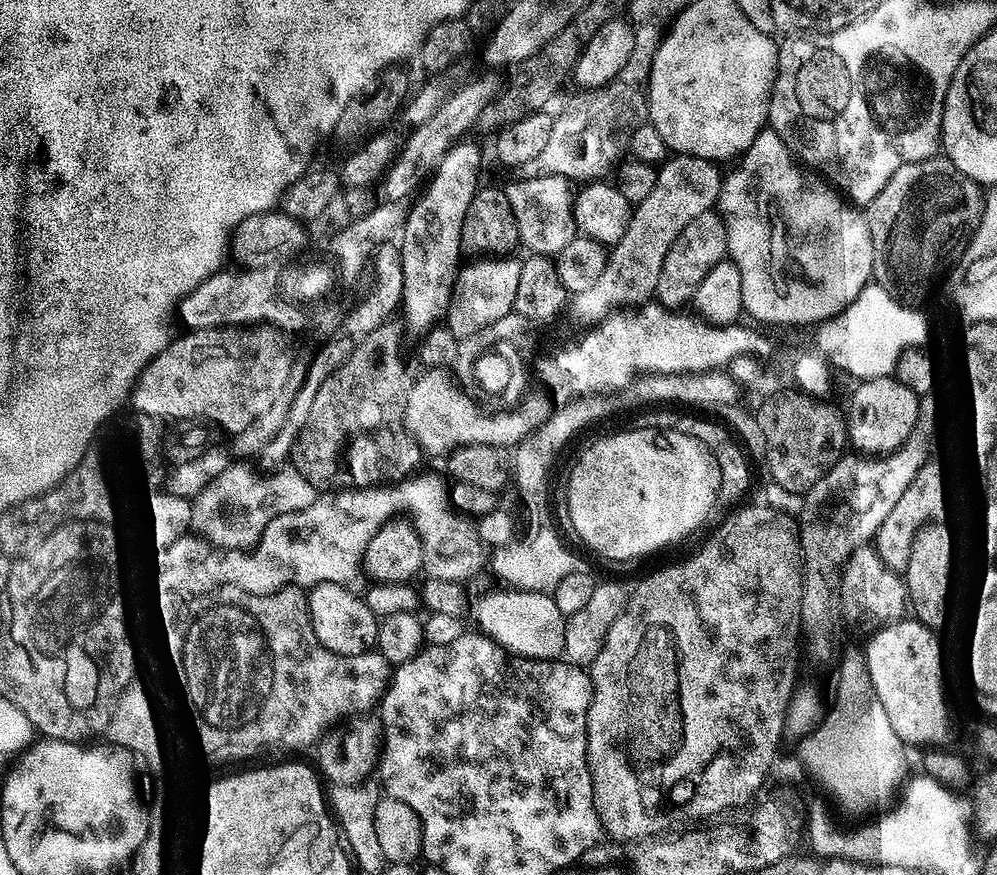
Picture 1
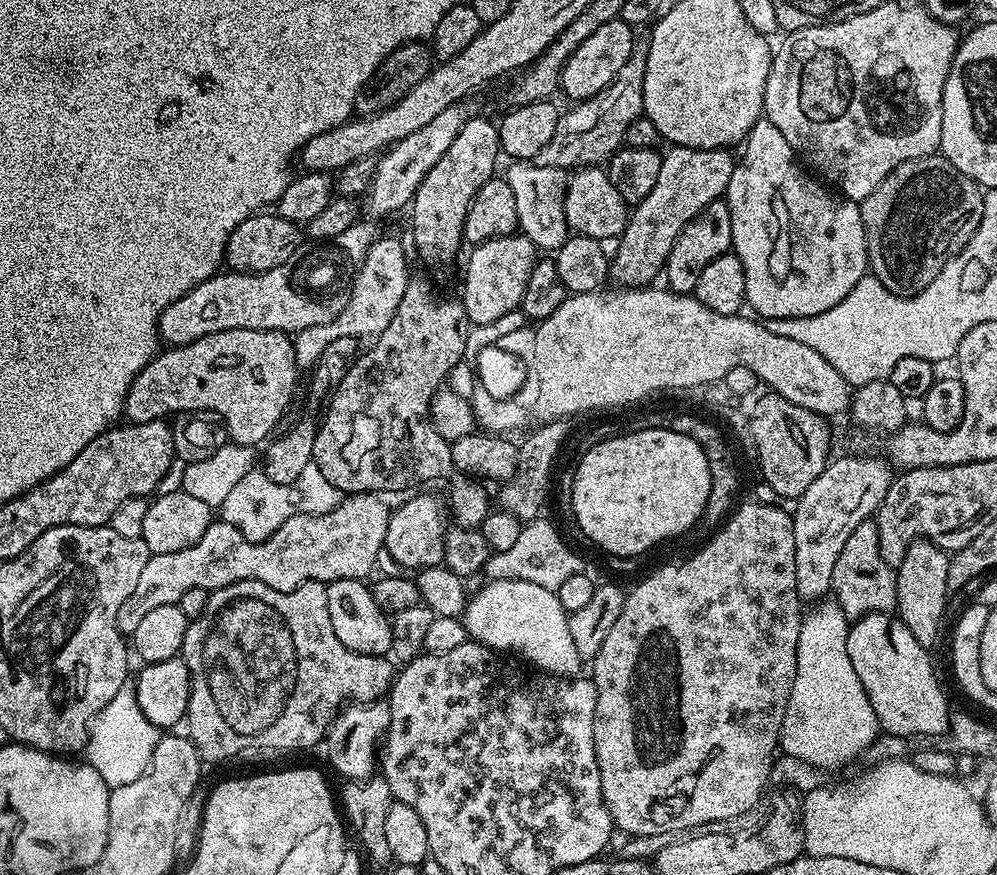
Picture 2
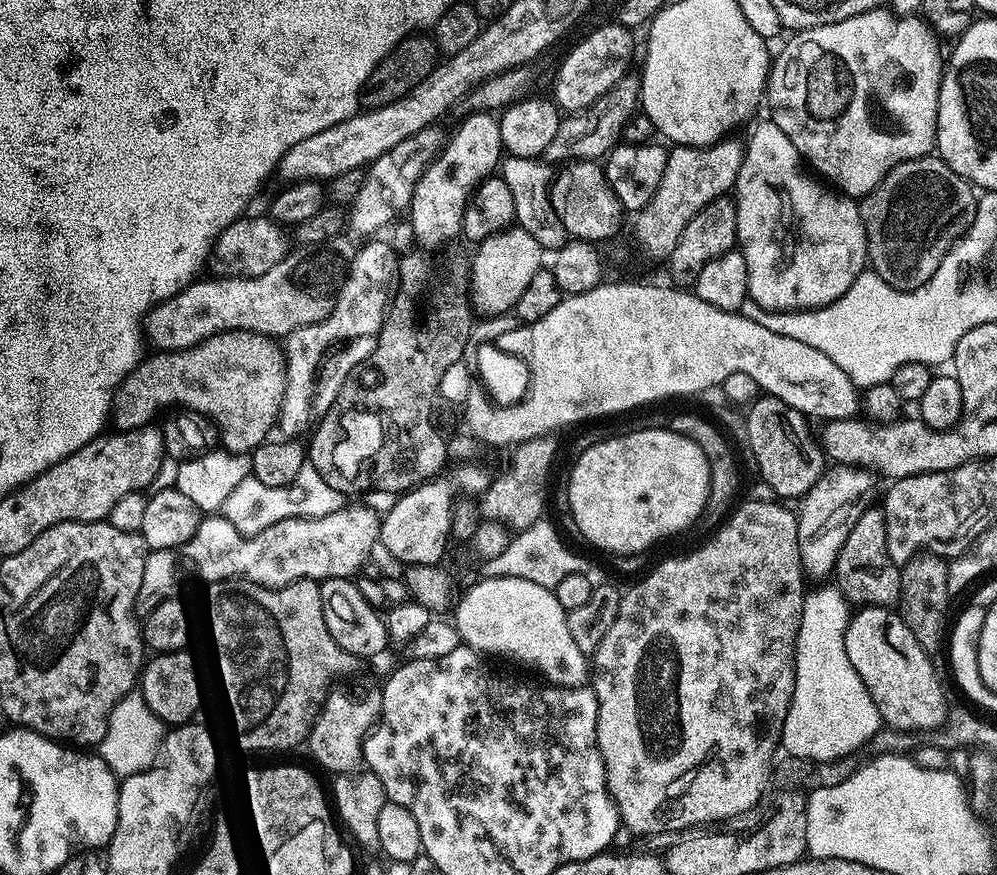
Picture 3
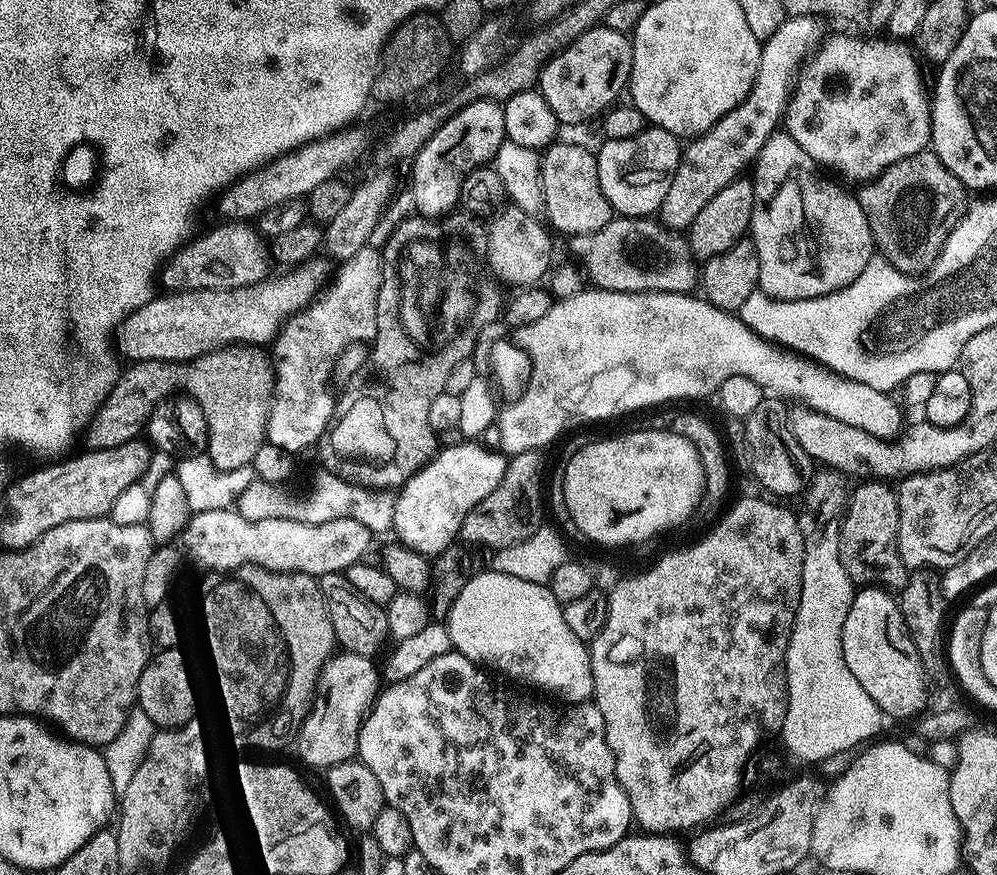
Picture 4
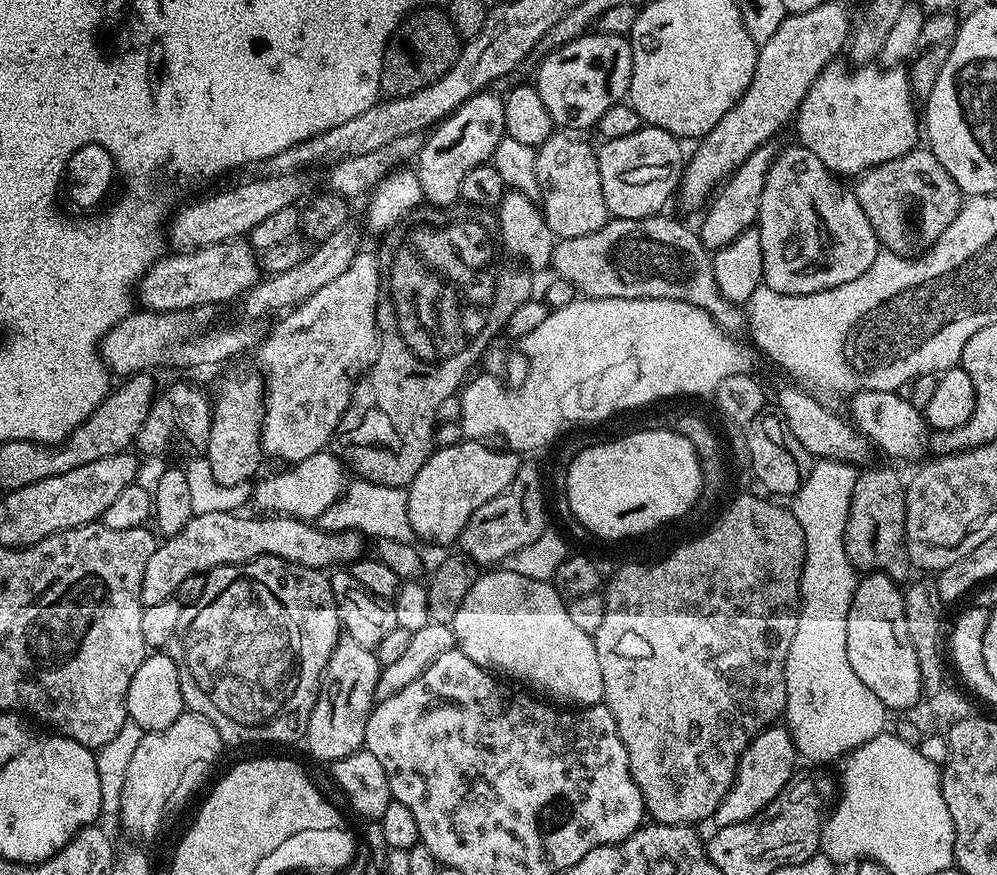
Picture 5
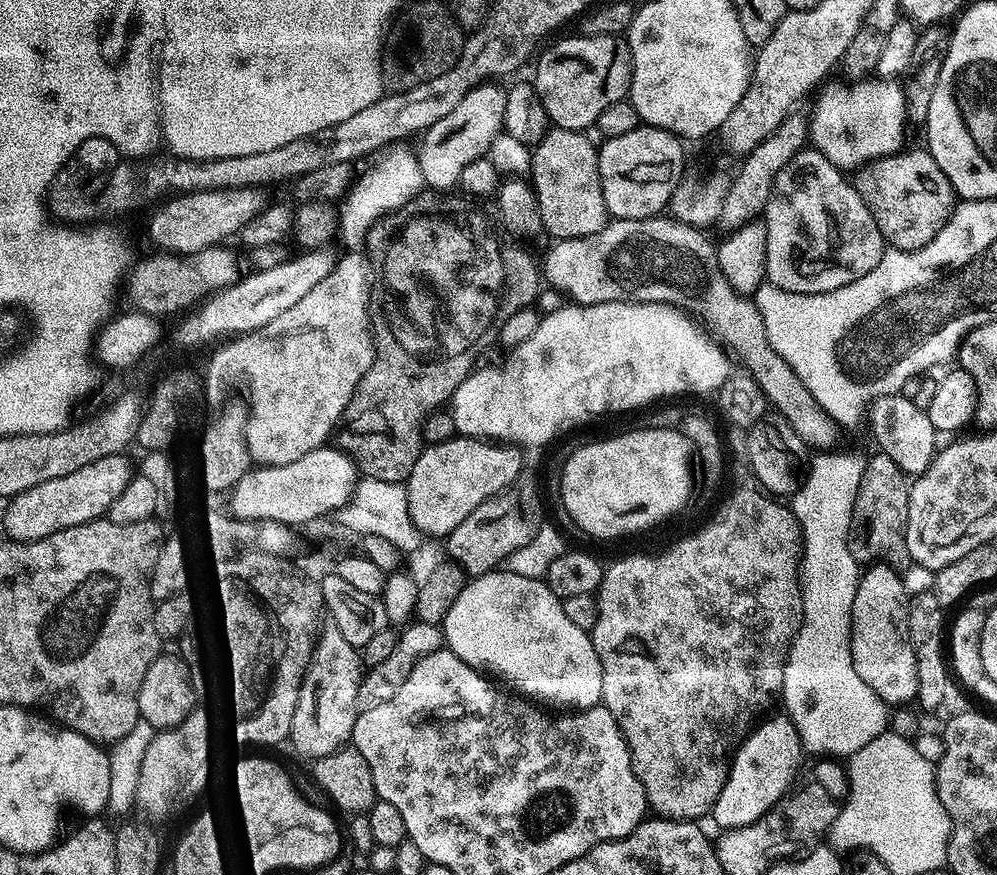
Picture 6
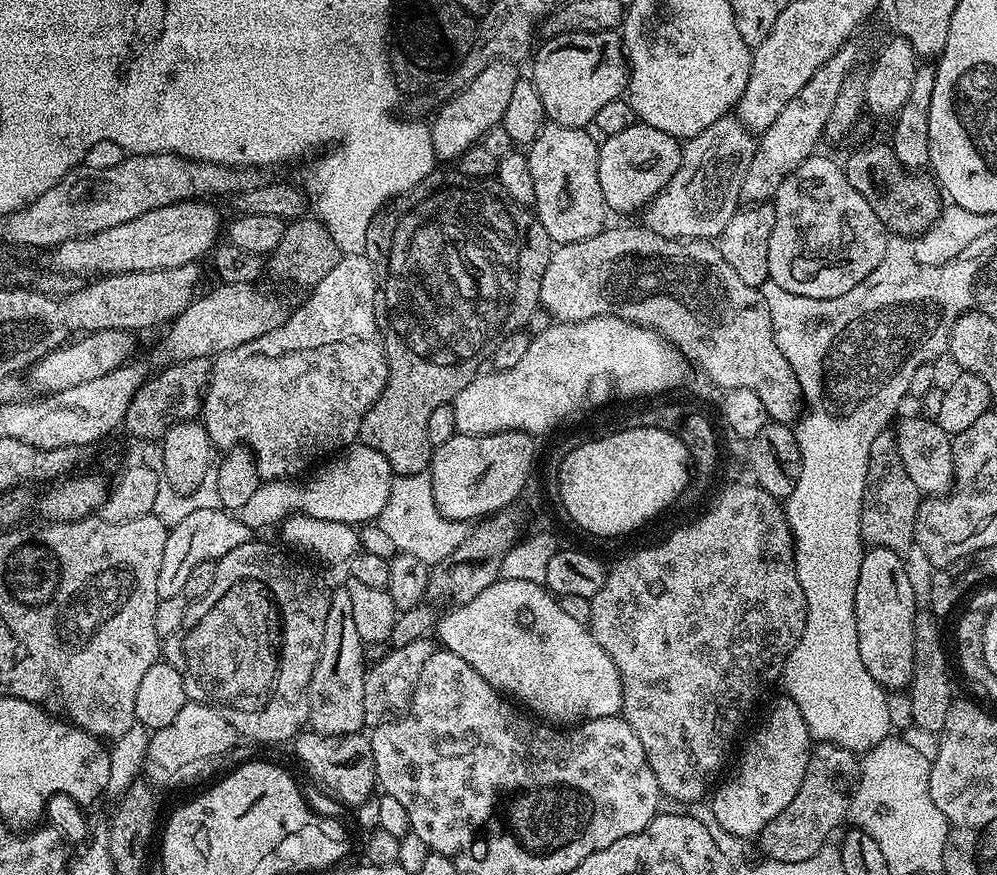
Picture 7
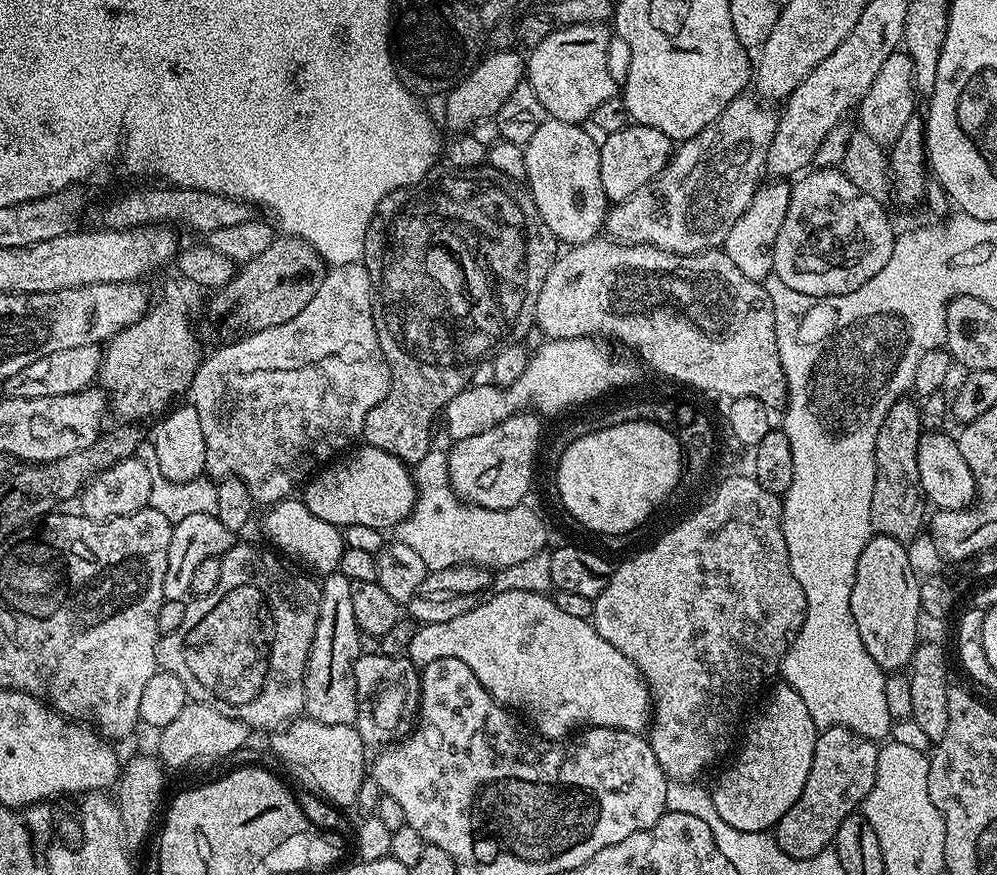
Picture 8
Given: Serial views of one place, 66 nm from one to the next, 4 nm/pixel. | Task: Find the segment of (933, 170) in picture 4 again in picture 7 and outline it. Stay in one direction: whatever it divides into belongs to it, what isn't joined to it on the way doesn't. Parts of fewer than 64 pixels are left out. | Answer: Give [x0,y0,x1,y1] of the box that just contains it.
[842,143,942,236]

